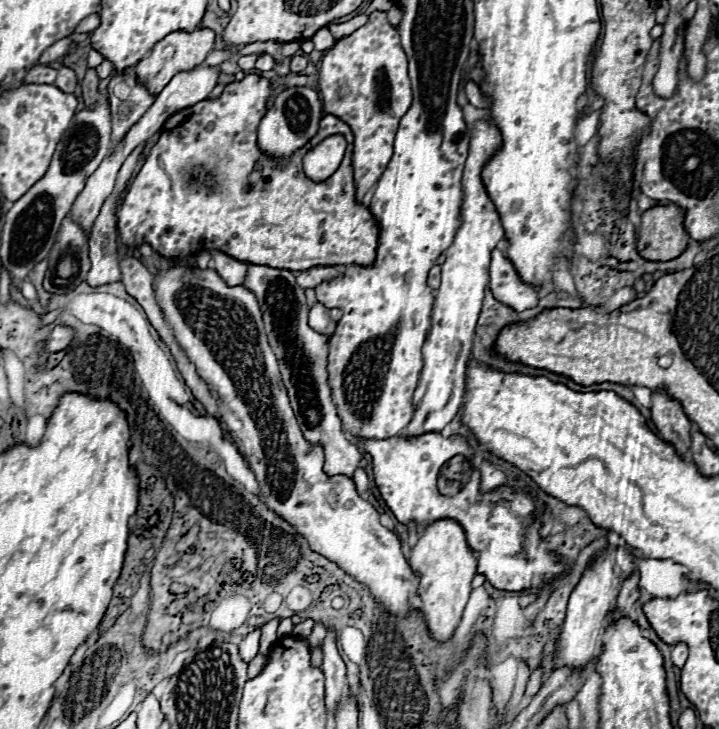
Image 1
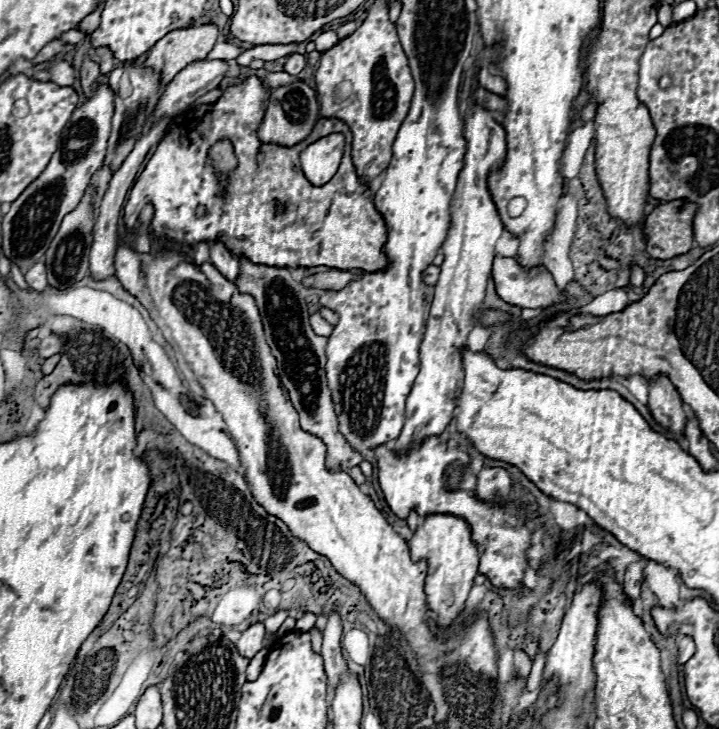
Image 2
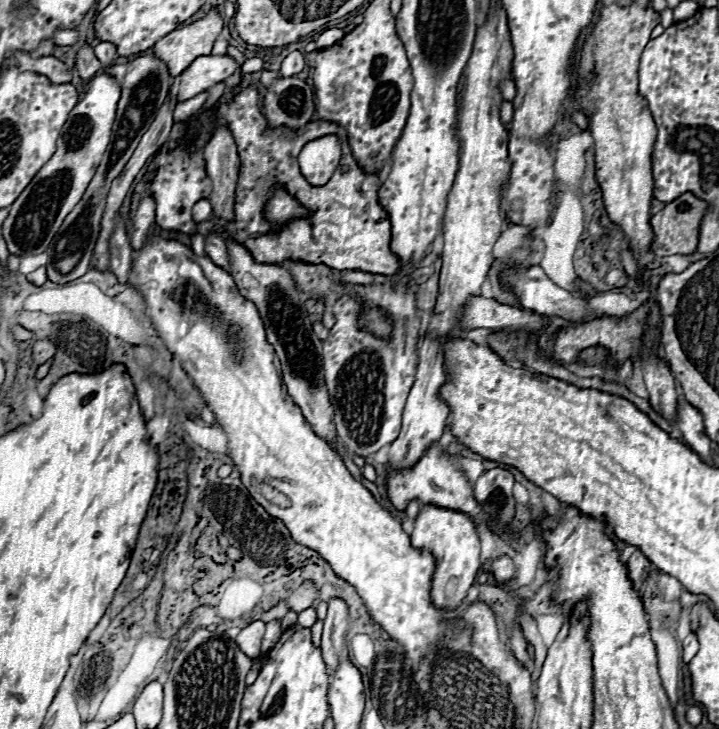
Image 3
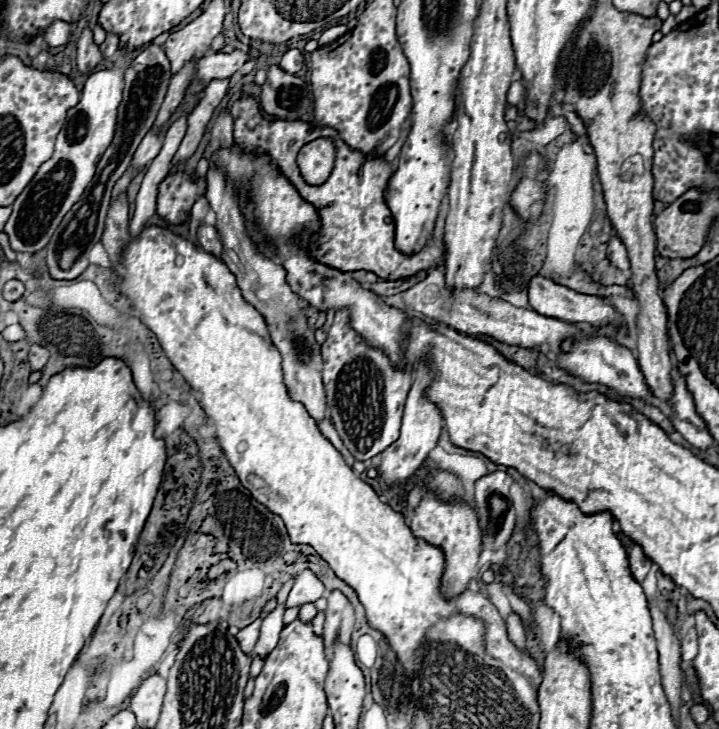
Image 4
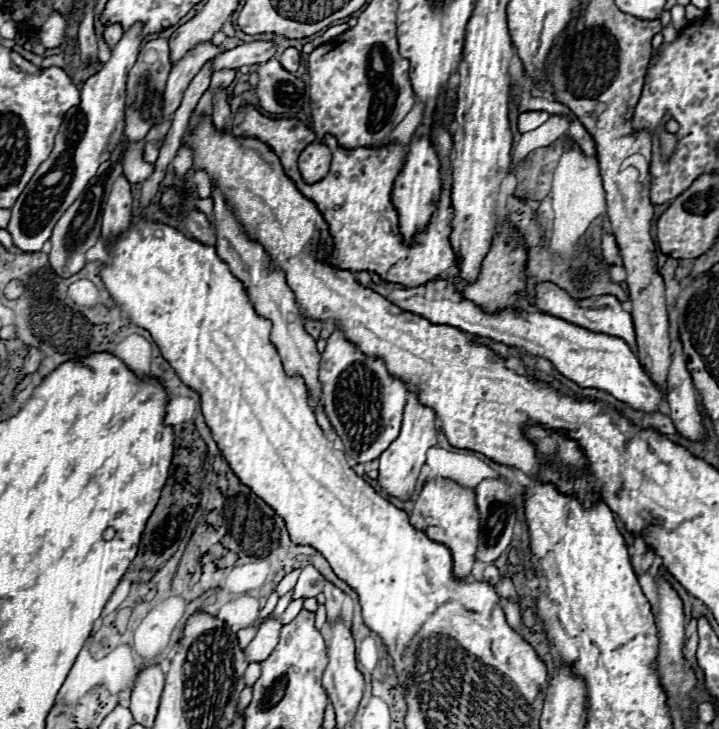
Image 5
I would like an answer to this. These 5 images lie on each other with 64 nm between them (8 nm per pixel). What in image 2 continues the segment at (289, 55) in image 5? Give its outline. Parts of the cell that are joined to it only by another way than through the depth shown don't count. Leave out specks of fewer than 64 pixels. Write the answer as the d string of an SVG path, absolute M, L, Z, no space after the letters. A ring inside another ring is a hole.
M290 54L290 58L284 64L284 72L298 74L298 72L304 70L304 66L306 66L306 58L302 54Z

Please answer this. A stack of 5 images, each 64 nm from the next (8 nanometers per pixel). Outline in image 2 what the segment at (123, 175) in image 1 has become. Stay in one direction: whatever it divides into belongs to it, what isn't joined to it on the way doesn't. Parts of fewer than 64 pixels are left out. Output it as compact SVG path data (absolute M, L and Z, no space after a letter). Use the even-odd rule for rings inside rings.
M164 118L156 124L156 128L152 128L152 132L148 132L146 136L142 136L134 150L128 154L128 158L122 162L122 166L114 172L114 178L110 182L110 188L108 192L104 194L104 200L100 204L100 214L96 218L96 224L94 224L94 240L92 240L92 250L90 250L90 276L94 280L106 280L110 276L116 276L116 270L114 270L114 256L116 256L116 244L118 244L118 220L120 220L120 208L124 204L124 198L126 198L126 192L130 190L136 174L138 174L138 168L140 164L144 162L144 156L148 154L148 150L152 146L156 146L162 138L164 138L164 132L168 128L172 118Z

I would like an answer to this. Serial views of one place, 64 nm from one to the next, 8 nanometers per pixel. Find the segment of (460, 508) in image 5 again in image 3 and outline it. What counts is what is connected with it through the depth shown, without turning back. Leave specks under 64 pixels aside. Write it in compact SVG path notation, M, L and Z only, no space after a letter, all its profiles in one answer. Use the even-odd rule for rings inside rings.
M424 506L414 522L414 532L410 540L416 550L428 550L436 560L436 568L430 584L432 604L446 612L454 612L464 602L466 592L474 584L476 572L480 568L480 538L478 538L476 524L472 522L470 516L462 512Z

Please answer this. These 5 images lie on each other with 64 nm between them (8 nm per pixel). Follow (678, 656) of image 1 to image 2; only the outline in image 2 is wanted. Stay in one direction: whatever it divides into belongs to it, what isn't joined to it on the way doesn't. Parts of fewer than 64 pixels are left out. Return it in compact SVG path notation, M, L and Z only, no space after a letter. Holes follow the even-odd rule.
M682 638L676 646L678 646L676 662L678 664L686 664L692 658L692 654L694 654L694 642L692 642L692 638Z

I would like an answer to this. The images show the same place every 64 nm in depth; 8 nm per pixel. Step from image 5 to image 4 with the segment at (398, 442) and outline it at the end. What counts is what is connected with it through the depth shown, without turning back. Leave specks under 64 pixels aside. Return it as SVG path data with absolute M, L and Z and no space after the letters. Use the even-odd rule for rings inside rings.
M420 362L420 366L414 372L412 390L410 390L408 400L406 400L400 438L382 452L380 474L384 476L384 480L390 488L398 488L402 482L406 482L420 468L420 464L426 460L428 452L436 446L436 442L440 438L440 432L442 432L442 426L444 426L444 416L442 416L440 408L434 402L430 402L428 396L426 396L426 390L434 382L434 378L436 378L434 370L430 366L426 366L424 362Z

